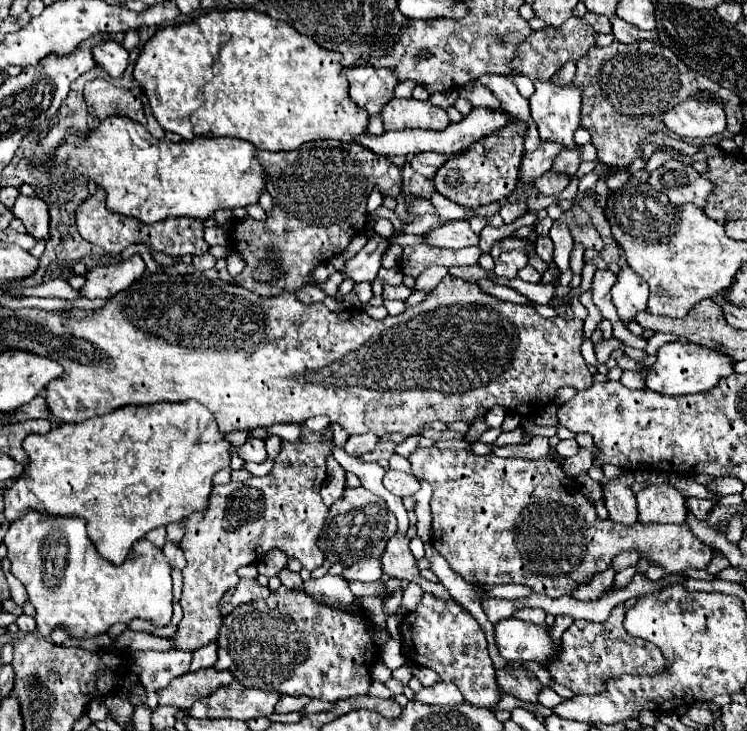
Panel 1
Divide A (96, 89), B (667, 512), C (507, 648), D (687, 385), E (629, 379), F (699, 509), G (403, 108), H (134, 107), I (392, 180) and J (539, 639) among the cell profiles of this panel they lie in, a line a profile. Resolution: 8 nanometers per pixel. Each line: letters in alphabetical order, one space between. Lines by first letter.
A H
B
C J
D
E
F
G
I

